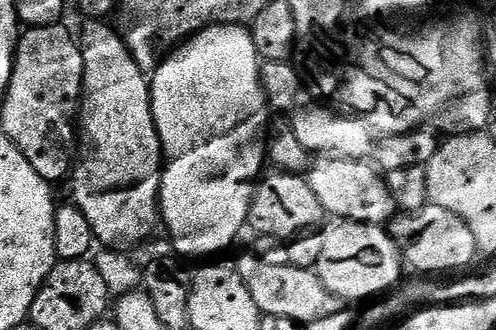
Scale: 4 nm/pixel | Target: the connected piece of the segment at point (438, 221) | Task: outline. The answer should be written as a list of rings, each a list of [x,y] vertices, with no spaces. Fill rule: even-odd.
[[[432,202],[426,204],[422,212],[401,214],[388,225],[389,237],[396,242],[401,251],[402,261],[414,268],[417,274],[441,274],[437,272],[453,272],[456,268],[465,268],[476,256],[479,249],[475,242],[475,234],[451,210],[443,210],[443,206]]]

